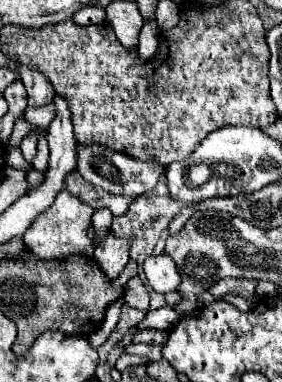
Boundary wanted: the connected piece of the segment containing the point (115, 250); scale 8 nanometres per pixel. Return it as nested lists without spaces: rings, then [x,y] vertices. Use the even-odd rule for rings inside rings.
[[[109,236],[101,244],[95,246],[95,258],[101,270],[109,278],[117,278],[117,274],[125,268],[129,262],[129,248],[131,248],[131,238],[119,238],[119,236]]]

